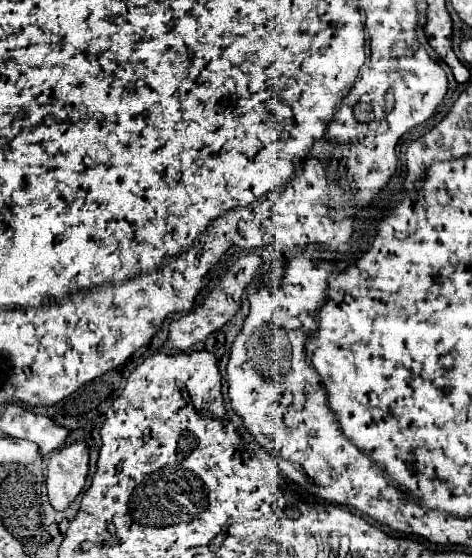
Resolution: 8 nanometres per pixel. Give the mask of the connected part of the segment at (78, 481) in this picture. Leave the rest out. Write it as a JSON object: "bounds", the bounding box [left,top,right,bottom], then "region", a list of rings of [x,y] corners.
{"bounds":[48,442,88,510],"region":[[[74,442],[50,454],[48,460],[48,500],[54,510],[66,510],[84,490],[88,472],[88,446]]]}

